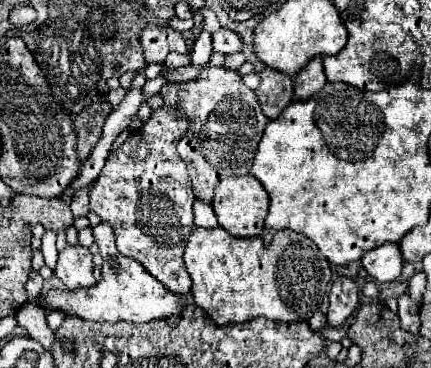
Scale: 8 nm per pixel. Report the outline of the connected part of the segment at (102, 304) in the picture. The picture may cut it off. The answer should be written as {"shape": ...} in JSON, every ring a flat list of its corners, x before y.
{"shape":[[98,223,92,227,96,245,100,247,100,253,104,257,102,265,102,277,96,285,86,289,74,289,74,291,62,291,62,289,50,289,46,295,40,293,36,297,36,303,48,311,62,311,66,317,80,317,86,321,128,321,128,323,148,323,156,319,166,319,174,313,182,313,184,301,180,295,168,293,160,281,156,281,136,259,124,257,116,249,116,237,114,229,108,223]]}

